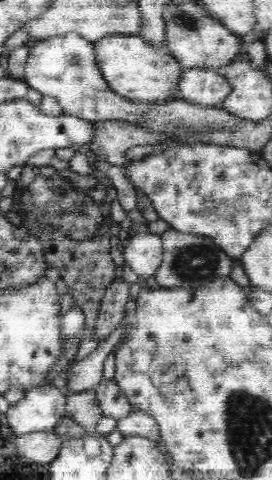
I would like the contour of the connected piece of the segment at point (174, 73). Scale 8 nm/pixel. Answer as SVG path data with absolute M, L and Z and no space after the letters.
M110 34L94 41L94 53L102 77L119 96L159 105L179 96L178 82L185 70L166 45L154 46L154 43L139 38L137 34Z

